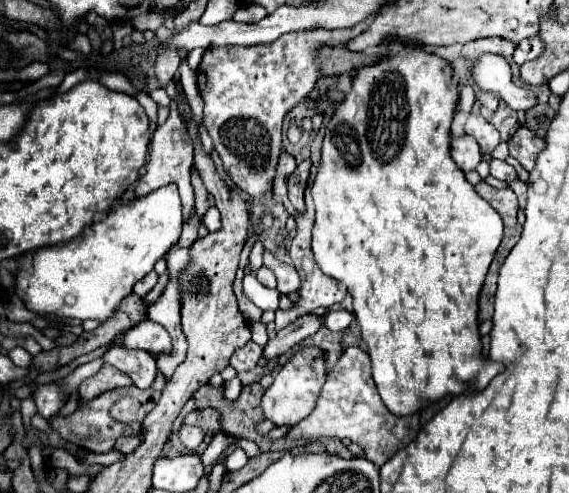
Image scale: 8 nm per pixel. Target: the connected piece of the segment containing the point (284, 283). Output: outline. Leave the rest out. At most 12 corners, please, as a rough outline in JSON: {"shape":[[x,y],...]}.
{"shape":[[265,252],[267,268],[277,276],[277,290],[291,294],[301,288],[293,266]]}

